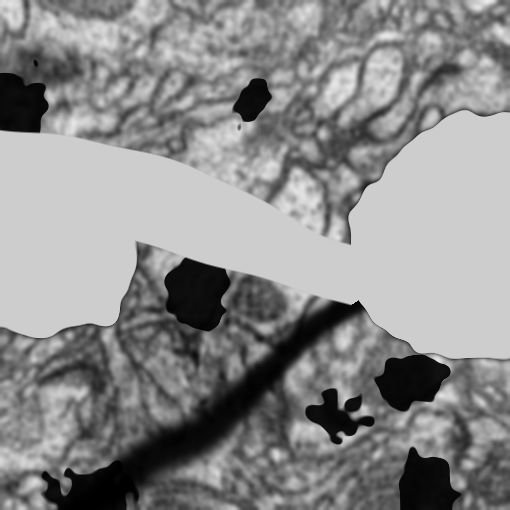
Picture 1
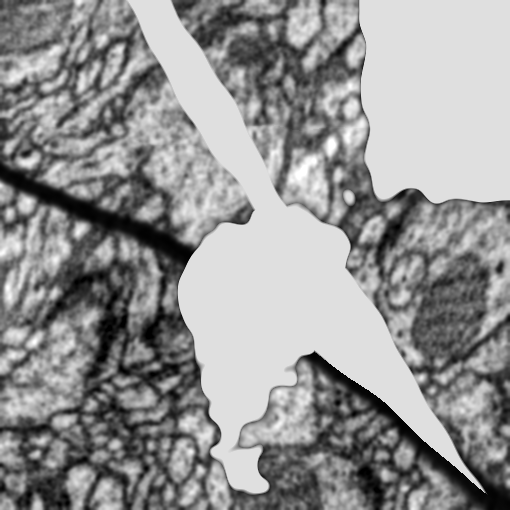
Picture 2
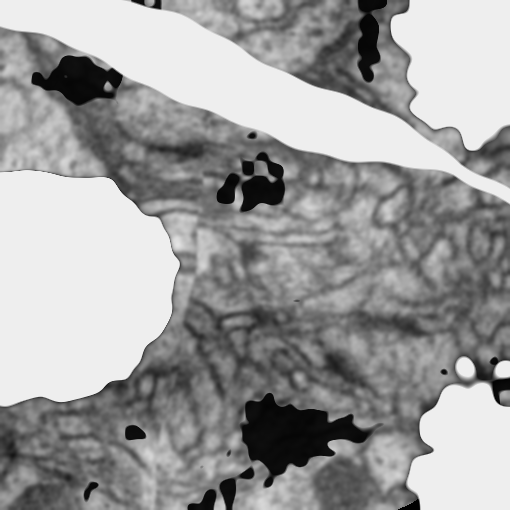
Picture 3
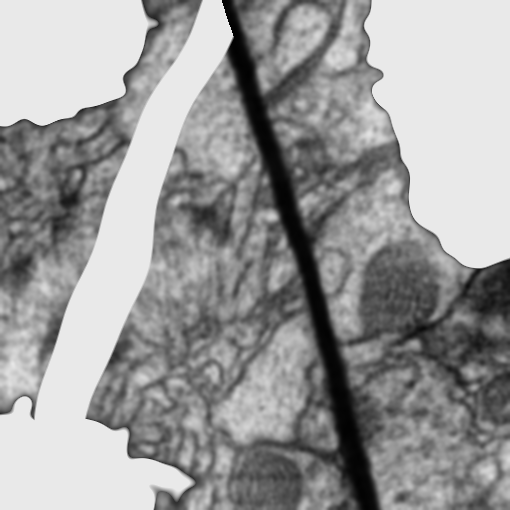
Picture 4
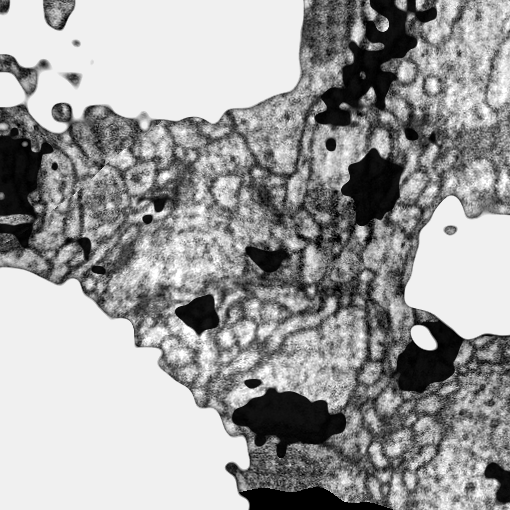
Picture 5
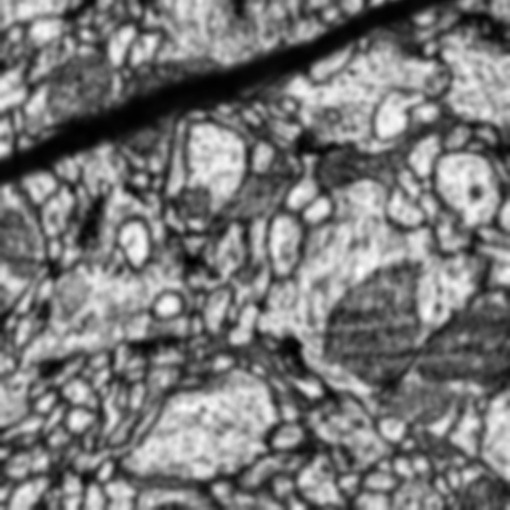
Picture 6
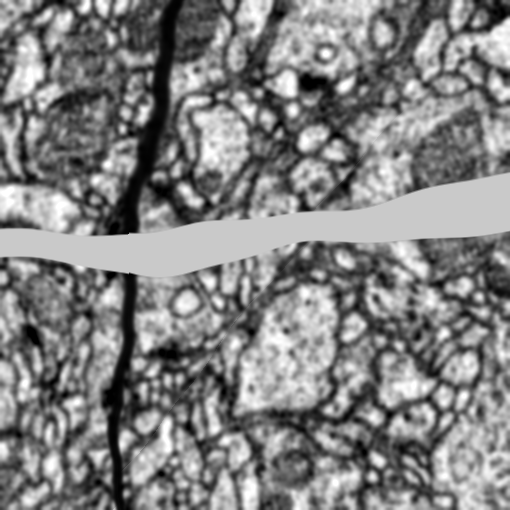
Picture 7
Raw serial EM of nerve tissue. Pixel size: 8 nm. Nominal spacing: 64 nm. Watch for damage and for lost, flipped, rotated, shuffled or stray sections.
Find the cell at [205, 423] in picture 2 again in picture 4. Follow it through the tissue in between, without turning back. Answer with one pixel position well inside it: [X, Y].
[196, 420]

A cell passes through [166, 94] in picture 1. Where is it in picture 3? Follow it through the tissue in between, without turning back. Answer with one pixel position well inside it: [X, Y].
[72, 424]

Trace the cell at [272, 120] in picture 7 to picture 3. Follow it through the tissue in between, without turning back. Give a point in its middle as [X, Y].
[147, 208]

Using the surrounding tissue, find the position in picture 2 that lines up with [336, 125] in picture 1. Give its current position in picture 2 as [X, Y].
[303, 65]

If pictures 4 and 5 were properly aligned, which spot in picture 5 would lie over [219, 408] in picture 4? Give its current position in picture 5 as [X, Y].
[235, 383]

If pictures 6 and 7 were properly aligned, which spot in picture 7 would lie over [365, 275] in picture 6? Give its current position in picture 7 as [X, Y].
[429, 136]

